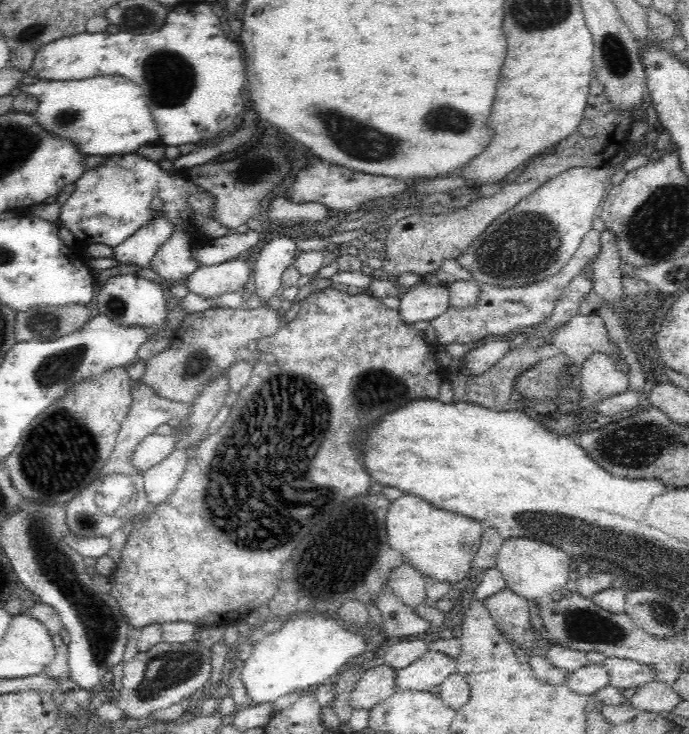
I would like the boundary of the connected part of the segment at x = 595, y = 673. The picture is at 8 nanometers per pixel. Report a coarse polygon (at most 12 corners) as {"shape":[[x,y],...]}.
{"shape":[[591,663],[569,673],[564,685],[590,696],[610,685],[603,664]]}

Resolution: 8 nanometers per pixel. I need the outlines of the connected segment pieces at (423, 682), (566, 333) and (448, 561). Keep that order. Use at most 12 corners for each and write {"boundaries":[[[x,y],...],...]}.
{"boundaries":[[[429,650],[397,670],[397,691],[430,691],[456,672]],[[598,314],[573,316],[547,340],[575,369],[596,352],[620,358]],[[413,494],[391,502],[390,546],[438,582],[471,575],[483,524]]]}

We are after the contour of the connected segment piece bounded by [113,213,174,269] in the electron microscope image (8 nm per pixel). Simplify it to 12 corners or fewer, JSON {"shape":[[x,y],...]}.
{"shape":[[152,221],[114,247],[120,265],[147,268],[170,238],[172,222]]}

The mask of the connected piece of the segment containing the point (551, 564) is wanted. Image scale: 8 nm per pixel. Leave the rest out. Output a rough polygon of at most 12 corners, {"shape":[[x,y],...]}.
{"shape":[[504,539],[506,587],[528,600],[566,589],[572,557],[549,543]]}

